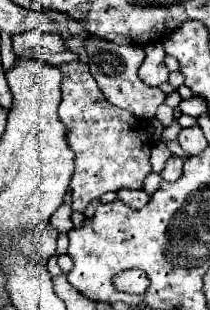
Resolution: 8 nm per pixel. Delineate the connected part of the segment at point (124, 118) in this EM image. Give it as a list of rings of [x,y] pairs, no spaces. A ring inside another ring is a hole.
[[[74,60],[58,68],[62,72],[62,102],[58,106],[58,116],[66,126],[66,142],[76,154],[70,182],[72,210],[84,212],[88,202],[100,198],[106,192],[116,192],[120,188],[140,190],[142,180],[152,172],[146,134],[148,122],[108,104],[86,64]]]

